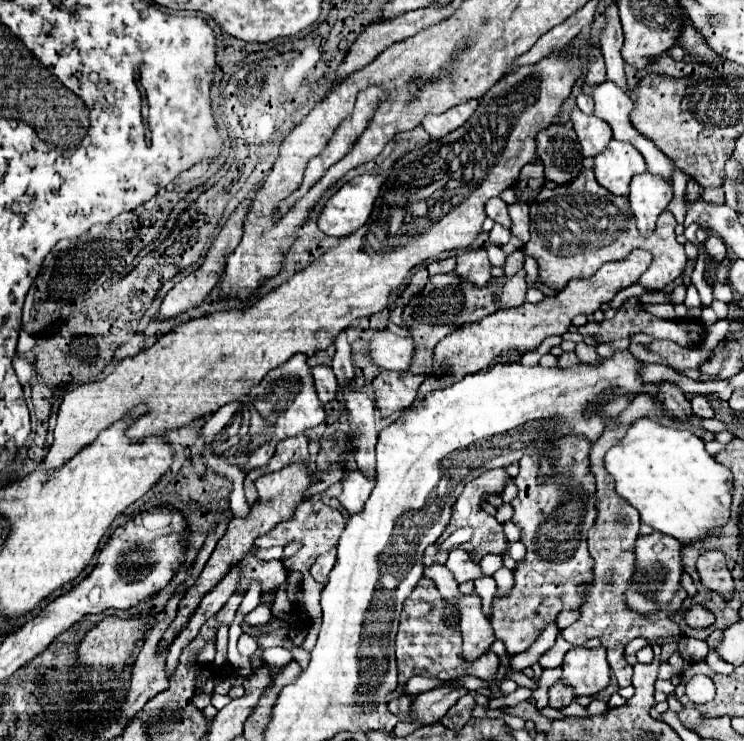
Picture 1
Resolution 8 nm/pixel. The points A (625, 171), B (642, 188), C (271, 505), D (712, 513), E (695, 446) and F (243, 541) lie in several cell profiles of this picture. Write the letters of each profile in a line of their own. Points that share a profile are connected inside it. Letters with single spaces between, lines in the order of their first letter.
A
B
C F
D E

